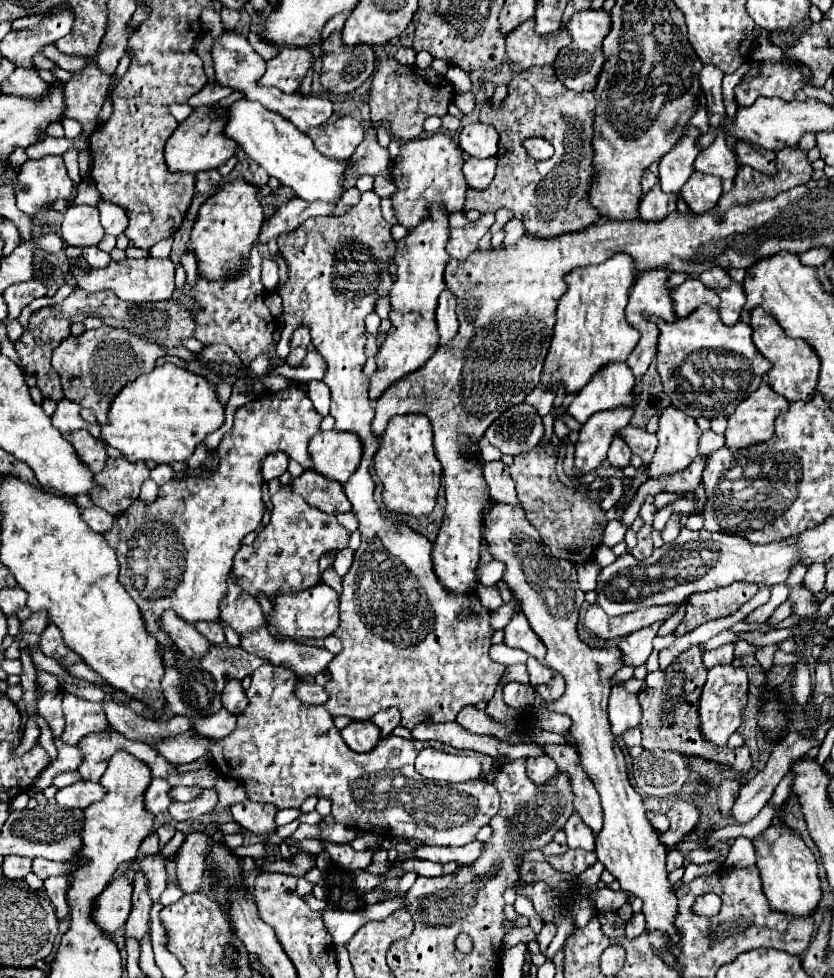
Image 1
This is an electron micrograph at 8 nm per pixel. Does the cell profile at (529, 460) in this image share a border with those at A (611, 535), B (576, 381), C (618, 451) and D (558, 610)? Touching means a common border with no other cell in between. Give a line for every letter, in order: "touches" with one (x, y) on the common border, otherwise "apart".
A: touches (604, 531)
B: apart
C: apart
D: touches (542, 539)

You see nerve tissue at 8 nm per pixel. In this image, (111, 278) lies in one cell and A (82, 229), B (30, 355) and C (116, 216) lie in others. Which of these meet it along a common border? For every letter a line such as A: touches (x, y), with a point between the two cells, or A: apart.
A: apart
B: touches (120, 298)
C: apart

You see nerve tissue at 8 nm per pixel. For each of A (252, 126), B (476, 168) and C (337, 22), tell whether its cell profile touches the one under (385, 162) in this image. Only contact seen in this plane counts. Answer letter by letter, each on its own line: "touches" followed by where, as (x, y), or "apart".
A: touches (347, 173)
B: apart
C: apart

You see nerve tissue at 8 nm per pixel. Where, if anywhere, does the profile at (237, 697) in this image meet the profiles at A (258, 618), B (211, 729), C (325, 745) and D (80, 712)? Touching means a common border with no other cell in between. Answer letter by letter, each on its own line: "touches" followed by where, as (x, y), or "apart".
A: apart
B: touches (228, 710)
C: touches (246, 704)
D: apart

